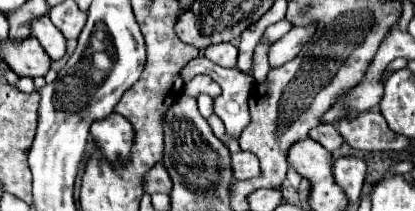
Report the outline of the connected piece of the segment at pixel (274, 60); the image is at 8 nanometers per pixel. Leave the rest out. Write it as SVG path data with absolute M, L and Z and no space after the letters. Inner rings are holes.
M310 23L306 27L292 27L282 39L272 43L270 53L268 53L270 67L278 67L278 65L284 65L286 61L294 59L300 53L300 47L306 41L310 41L314 31L316 31L316 23Z

